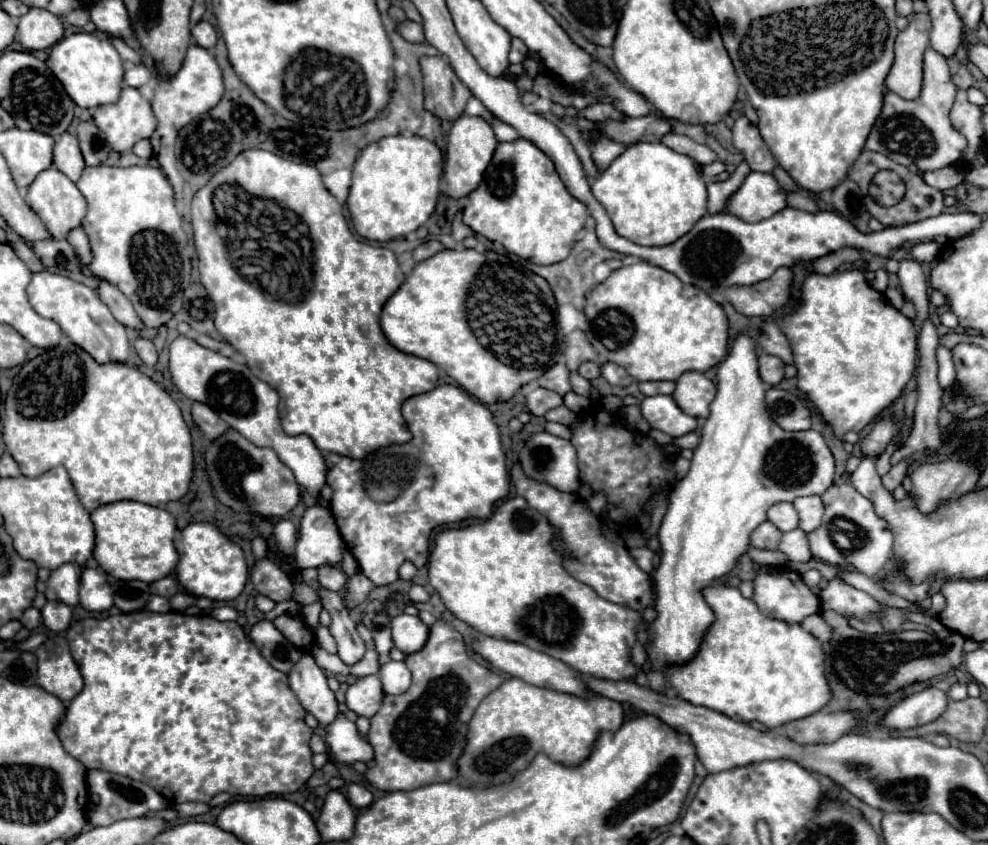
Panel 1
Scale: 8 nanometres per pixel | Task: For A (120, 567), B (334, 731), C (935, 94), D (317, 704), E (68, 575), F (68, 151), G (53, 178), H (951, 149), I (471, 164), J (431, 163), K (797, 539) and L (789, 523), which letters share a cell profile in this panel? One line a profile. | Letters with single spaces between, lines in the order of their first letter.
A
B
C H
D
E
F
G
I
J
K
L

